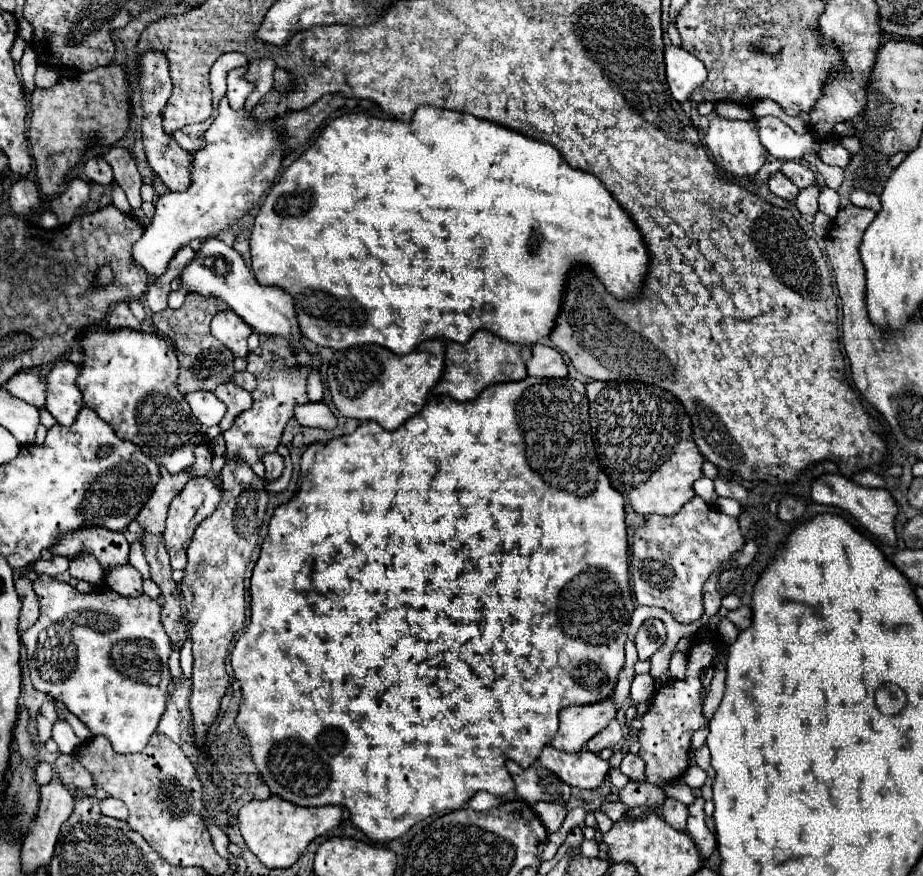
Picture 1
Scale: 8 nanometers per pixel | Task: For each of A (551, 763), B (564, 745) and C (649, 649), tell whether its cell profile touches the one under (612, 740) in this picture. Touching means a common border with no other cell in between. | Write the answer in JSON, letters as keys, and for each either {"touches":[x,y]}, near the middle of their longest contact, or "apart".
{"A":{"touches":[591,751]},"B":{"touches":[599,731]},"C":"apart"}

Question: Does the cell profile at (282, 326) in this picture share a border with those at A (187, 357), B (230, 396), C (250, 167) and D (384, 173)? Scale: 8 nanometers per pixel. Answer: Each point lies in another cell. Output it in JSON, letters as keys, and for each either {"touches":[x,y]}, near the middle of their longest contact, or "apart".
{"A":{"touches":[203,296]},"B":"apart","C":{"touches":[208,238]},"D":{"touches":[285,292]}}

